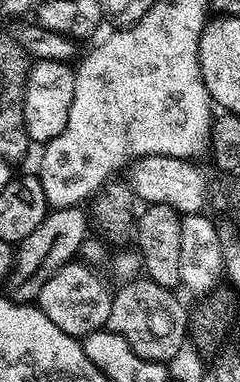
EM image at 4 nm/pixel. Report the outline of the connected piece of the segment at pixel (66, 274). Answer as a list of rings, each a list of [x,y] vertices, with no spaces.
[[[73,260],[58,268],[58,272],[54,272],[54,276],[42,284],[38,305],[42,313],[50,316],[58,328],[62,328],[62,332],[82,340],[86,335],[107,327],[112,295],[113,291],[108,290],[107,284],[90,267],[83,266],[80,260]]]

